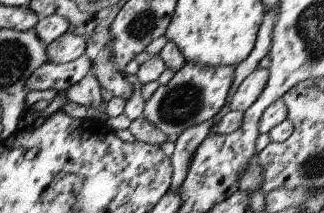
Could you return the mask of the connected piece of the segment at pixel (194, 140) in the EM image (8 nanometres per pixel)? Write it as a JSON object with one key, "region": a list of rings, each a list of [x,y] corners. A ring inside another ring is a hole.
{"region":[[[204,121],[203,123],[191,126],[186,129],[175,141],[176,149],[170,158],[174,168],[172,185],[170,190],[178,190],[186,181],[187,170],[193,152],[198,145],[211,135],[212,121]]]}

